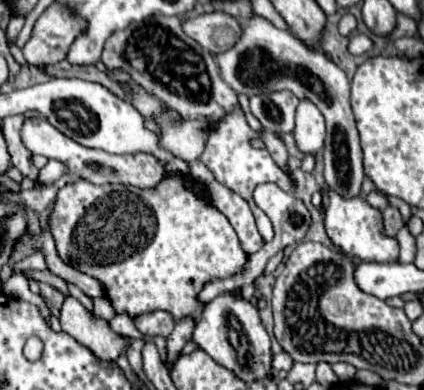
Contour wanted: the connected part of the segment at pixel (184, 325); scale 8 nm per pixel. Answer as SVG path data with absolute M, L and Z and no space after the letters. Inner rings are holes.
M186 316L186 318L176 322L174 332L166 338L166 342L168 342L168 356L170 356L172 362L176 362L182 346L192 340L192 332L194 332L194 318Z

